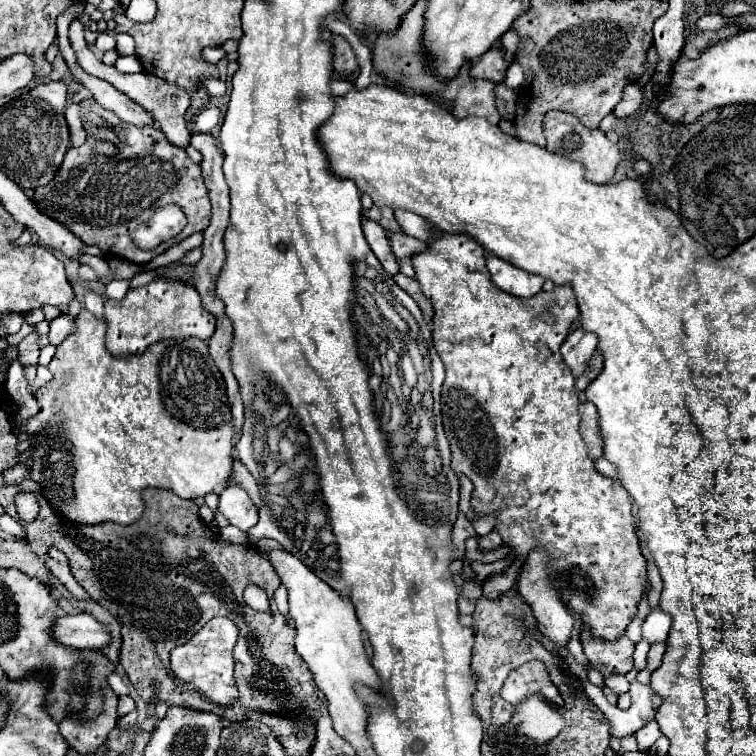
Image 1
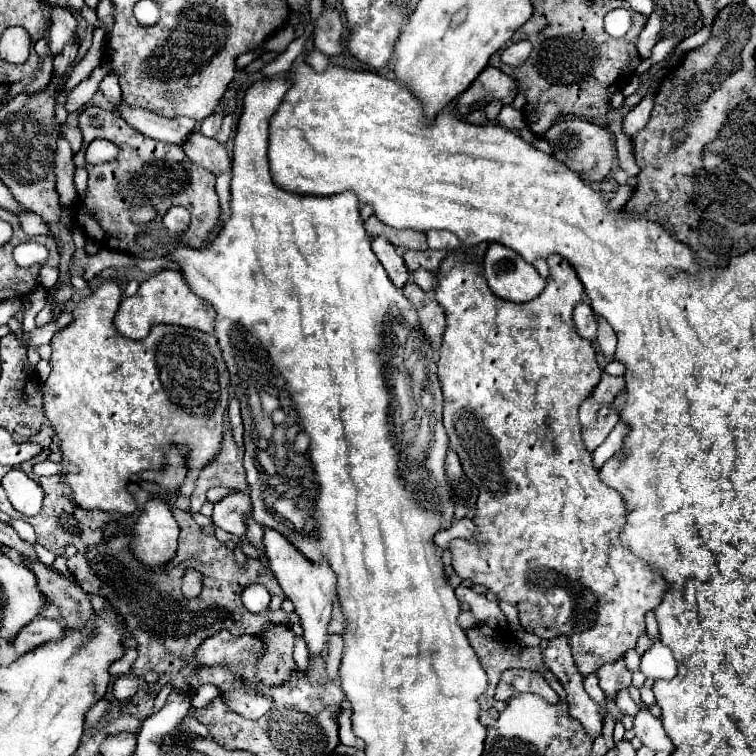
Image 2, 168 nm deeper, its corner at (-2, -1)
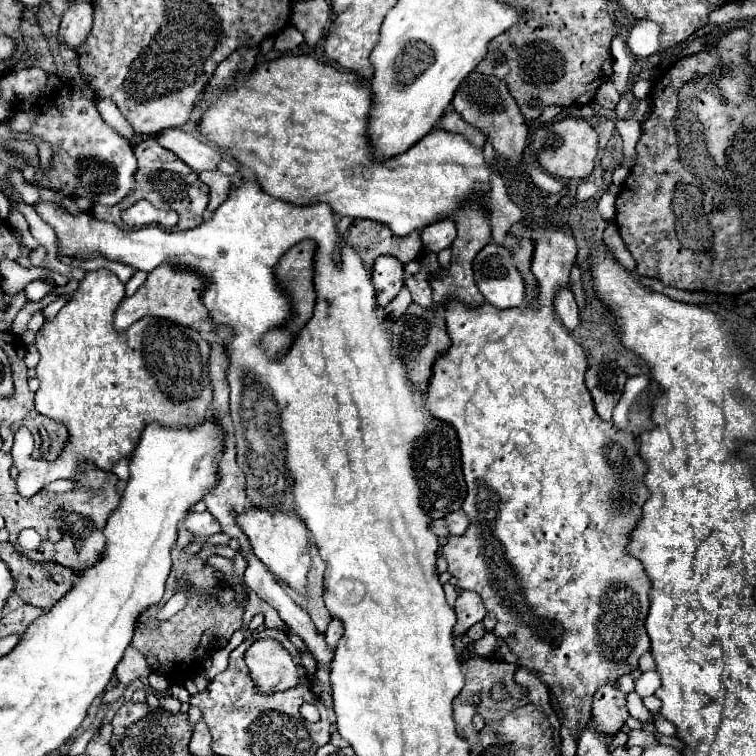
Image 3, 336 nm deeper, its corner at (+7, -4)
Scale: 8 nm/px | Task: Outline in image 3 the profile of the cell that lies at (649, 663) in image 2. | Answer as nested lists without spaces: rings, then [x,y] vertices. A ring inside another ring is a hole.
[[[657,670],[641,672],[641,676],[635,680],[635,692],[637,692],[641,698],[653,694],[659,686],[661,686],[661,678],[659,678],[659,672],[657,672]]]

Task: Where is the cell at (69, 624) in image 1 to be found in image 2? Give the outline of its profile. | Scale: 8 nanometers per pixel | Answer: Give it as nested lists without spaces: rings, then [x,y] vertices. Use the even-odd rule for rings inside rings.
[[[38,617],[38,619],[34,619],[34,623],[26,625],[20,631],[20,635],[14,639],[14,643],[10,643],[10,647],[16,655],[24,655],[24,653],[32,651],[34,647],[38,647],[46,641],[60,639],[64,635],[64,631],[66,629],[60,625],[60,621]]]

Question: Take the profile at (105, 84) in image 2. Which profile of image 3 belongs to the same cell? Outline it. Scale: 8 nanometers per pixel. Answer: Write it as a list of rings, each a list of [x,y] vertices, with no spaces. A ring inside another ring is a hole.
[[[99,98],[97,102],[95,102],[95,106],[97,106],[97,112],[101,114],[101,118],[113,128],[113,130],[117,130],[123,138],[127,138],[127,140],[131,140],[133,138],[133,128],[129,126],[129,122],[121,116],[121,112],[119,112],[119,108],[115,106],[115,102],[111,100],[111,98]]]

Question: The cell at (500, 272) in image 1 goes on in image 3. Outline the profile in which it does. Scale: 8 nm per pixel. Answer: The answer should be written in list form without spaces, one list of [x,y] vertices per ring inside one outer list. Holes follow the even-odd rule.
[[[487,244],[473,262],[475,284],[485,302],[495,308],[523,306],[527,286],[521,272],[513,264],[513,256],[499,244]]]

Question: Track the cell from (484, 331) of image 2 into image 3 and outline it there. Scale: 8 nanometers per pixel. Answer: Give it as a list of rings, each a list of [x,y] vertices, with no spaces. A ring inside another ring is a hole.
[[[551,224],[551,230],[537,240],[533,260],[531,260],[531,272],[537,278],[535,306],[525,304],[521,308],[499,310],[487,302],[473,308],[461,304],[459,300],[445,302],[443,308],[445,308],[447,334],[451,338],[451,346],[445,350],[445,354],[441,352],[437,356],[429,380],[429,392],[427,392],[427,410],[431,412],[431,416],[449,424],[457,432],[459,446],[461,446],[461,468],[467,482],[467,498],[463,502],[463,510],[469,516],[471,524],[465,534],[449,538],[447,546],[443,546],[443,556],[449,564],[449,574],[457,578],[457,586],[461,590],[473,590],[483,598],[487,612],[493,612],[497,616],[497,626],[493,632],[503,642],[509,644],[513,654],[519,656],[519,664],[529,668],[541,682],[547,682],[551,686],[551,692],[557,696],[563,708],[565,726],[573,730],[571,732],[573,738],[577,738],[577,730],[581,730],[581,726],[585,726],[591,718],[591,702],[593,702],[593,694],[597,692],[597,686],[617,684],[617,678],[637,668],[639,658],[649,650],[645,620],[649,612],[649,590],[651,590],[651,582],[643,566],[635,558],[629,558],[625,554],[629,534],[639,518],[641,506],[649,496],[647,488],[641,482],[641,476],[645,474],[647,468],[637,454],[635,436],[627,430],[617,430],[611,422],[601,422],[601,418],[597,418],[593,410],[591,394],[585,388],[585,372],[587,372],[585,352],[575,342],[575,338],[565,330],[553,306],[553,298],[557,296],[561,286],[569,286],[569,272],[575,264],[575,254],[577,254],[577,246],[569,230],[557,230],[557,226]]]

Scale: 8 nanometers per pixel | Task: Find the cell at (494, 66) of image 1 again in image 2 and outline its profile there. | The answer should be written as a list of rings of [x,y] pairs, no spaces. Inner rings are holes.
[[[486,67],[474,83],[458,97],[456,109],[460,115],[468,115],[476,103],[488,105],[490,101],[500,101],[502,105],[510,105],[518,95],[518,87],[512,77],[502,73],[496,67]]]

